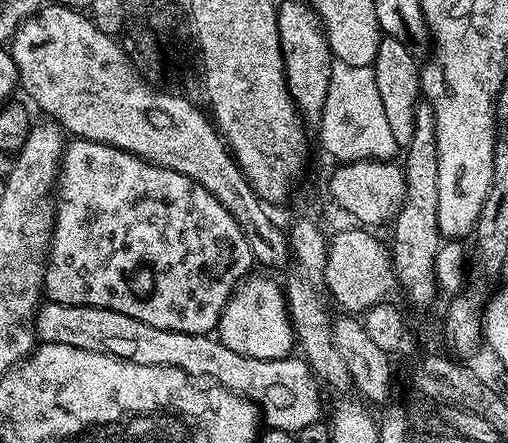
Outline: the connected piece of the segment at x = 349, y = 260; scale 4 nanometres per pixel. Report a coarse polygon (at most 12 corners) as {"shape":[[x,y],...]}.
{"shape":[[363,227],[327,246],[340,310],[363,315],[396,291],[391,250]]}

